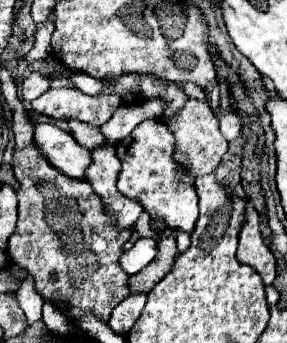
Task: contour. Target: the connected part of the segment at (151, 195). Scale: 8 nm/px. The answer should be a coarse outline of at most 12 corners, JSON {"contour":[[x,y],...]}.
{"contour":[[144,120],[118,142],[117,188],[168,228],[192,232],[194,180],[172,132]]}

